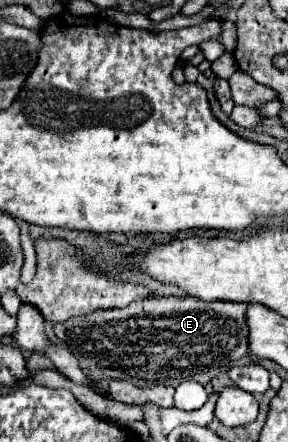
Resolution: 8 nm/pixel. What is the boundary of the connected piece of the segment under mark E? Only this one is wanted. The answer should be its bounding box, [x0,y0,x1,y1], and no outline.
[53,297,249,383]

